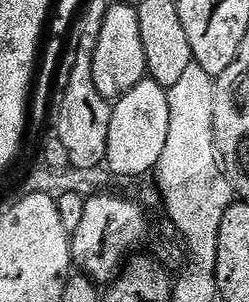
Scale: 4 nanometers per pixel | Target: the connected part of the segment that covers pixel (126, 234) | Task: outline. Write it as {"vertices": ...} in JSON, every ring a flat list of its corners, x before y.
{"vertices":[[111,190,85,199,85,215,77,230,70,233,71,263,88,279,114,281,125,261,147,236,147,216,135,200,127,196,114,196]]}

